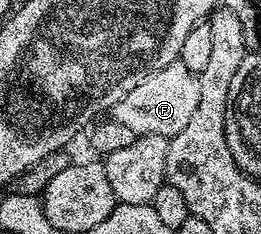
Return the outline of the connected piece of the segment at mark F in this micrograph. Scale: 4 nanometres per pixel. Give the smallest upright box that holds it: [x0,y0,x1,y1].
[110,61,201,136]

